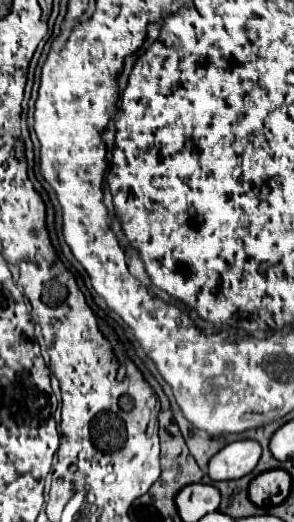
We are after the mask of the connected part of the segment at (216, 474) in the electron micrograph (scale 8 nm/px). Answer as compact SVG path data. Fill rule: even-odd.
M238 440L224 446L208 462L208 476L212 480L232 480L242 478L252 472L258 464L262 448L256 440Z

